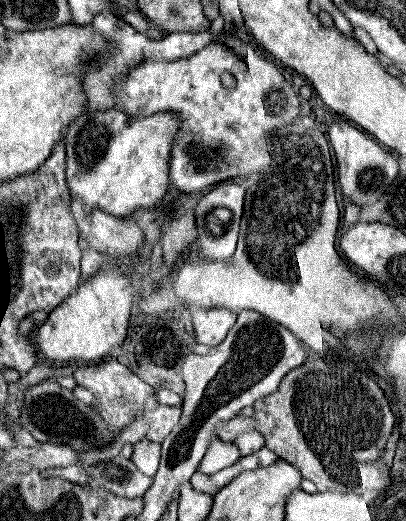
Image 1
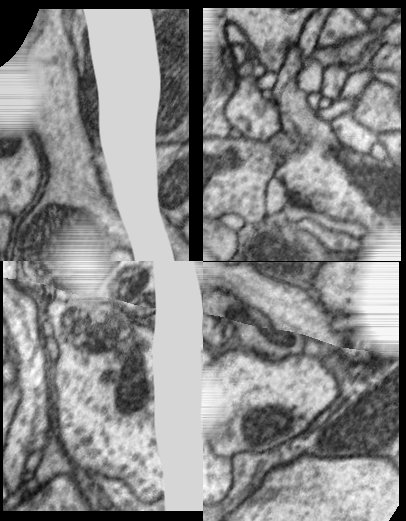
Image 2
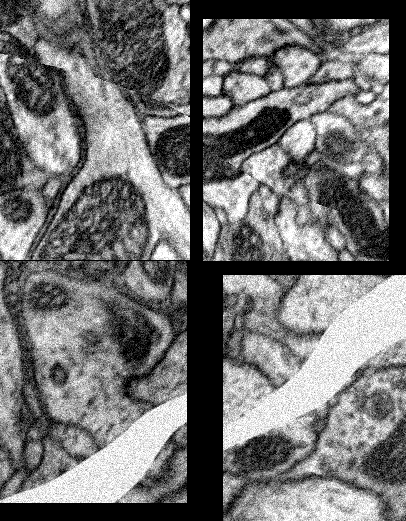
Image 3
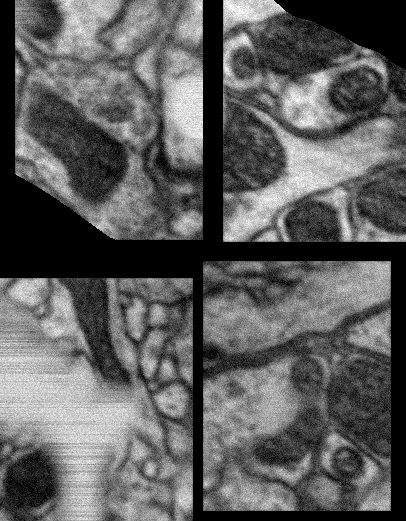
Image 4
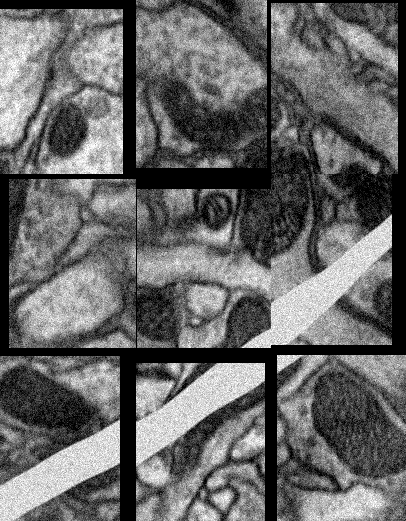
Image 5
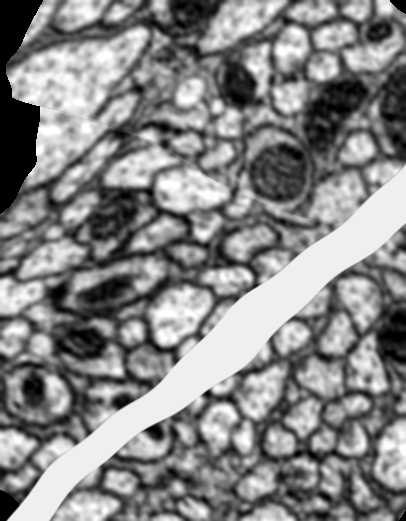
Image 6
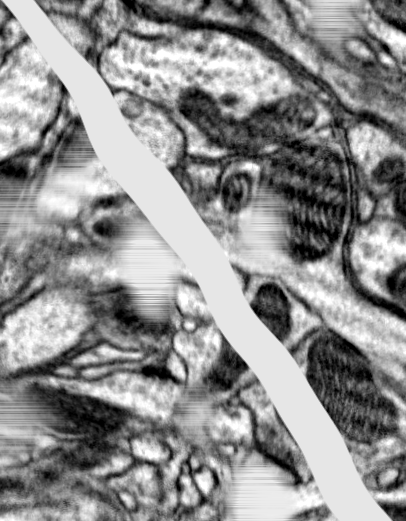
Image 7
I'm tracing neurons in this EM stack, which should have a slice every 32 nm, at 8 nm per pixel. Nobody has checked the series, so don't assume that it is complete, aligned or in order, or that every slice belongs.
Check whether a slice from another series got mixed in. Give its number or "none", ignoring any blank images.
6

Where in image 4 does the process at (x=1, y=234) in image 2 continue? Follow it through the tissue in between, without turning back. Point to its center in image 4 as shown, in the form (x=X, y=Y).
(x=264, y=98)

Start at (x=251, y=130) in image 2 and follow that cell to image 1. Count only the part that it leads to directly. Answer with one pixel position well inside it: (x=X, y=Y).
(x=229, y=430)

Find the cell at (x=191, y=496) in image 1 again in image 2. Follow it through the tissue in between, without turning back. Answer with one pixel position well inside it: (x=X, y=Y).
(x=334, y=76)

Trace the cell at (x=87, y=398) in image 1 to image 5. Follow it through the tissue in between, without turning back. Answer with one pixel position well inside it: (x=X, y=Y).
(x=61, y=363)

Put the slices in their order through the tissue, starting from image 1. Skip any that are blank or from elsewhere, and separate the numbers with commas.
1, 3, 4, 5, 7, 2

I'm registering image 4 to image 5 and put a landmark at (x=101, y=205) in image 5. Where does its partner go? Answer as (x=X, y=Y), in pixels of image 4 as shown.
(x=126, y=43)

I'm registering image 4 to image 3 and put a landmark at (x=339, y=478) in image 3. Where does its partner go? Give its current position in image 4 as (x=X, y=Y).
(x=25, y=77)

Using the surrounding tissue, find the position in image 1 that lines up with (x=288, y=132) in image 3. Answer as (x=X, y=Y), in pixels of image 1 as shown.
(x=159, y=457)

